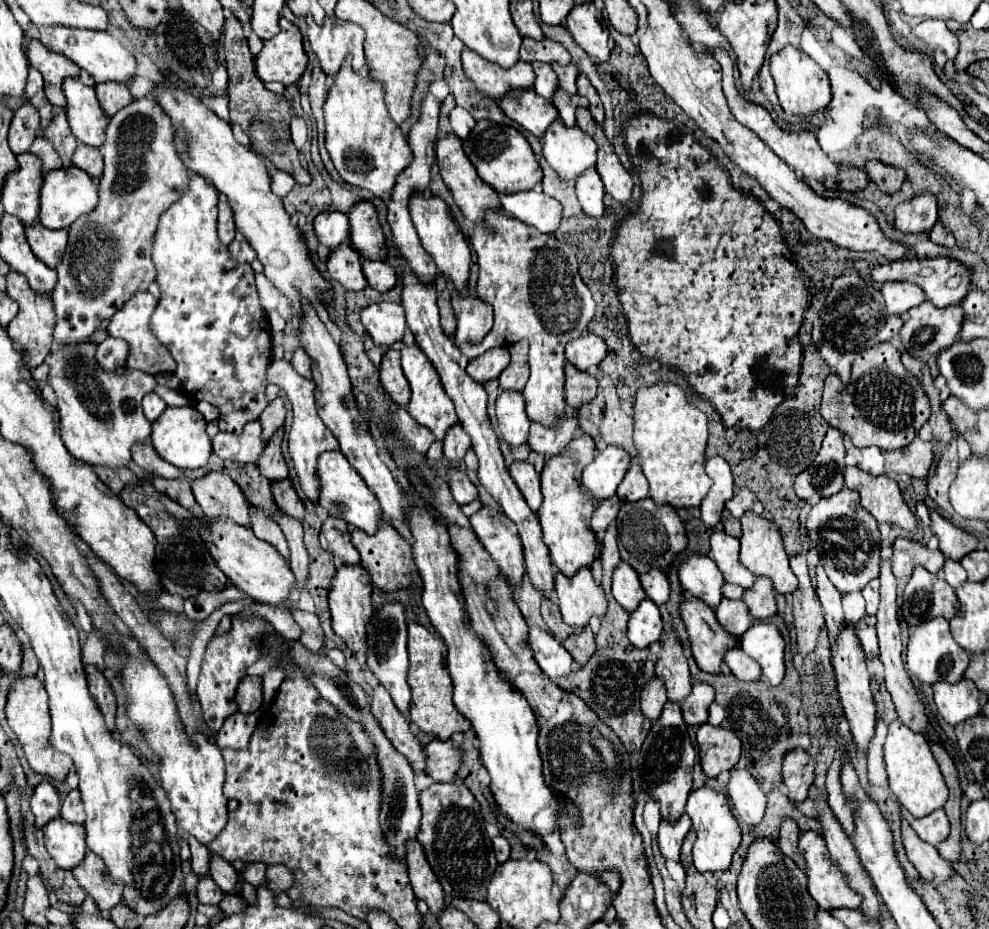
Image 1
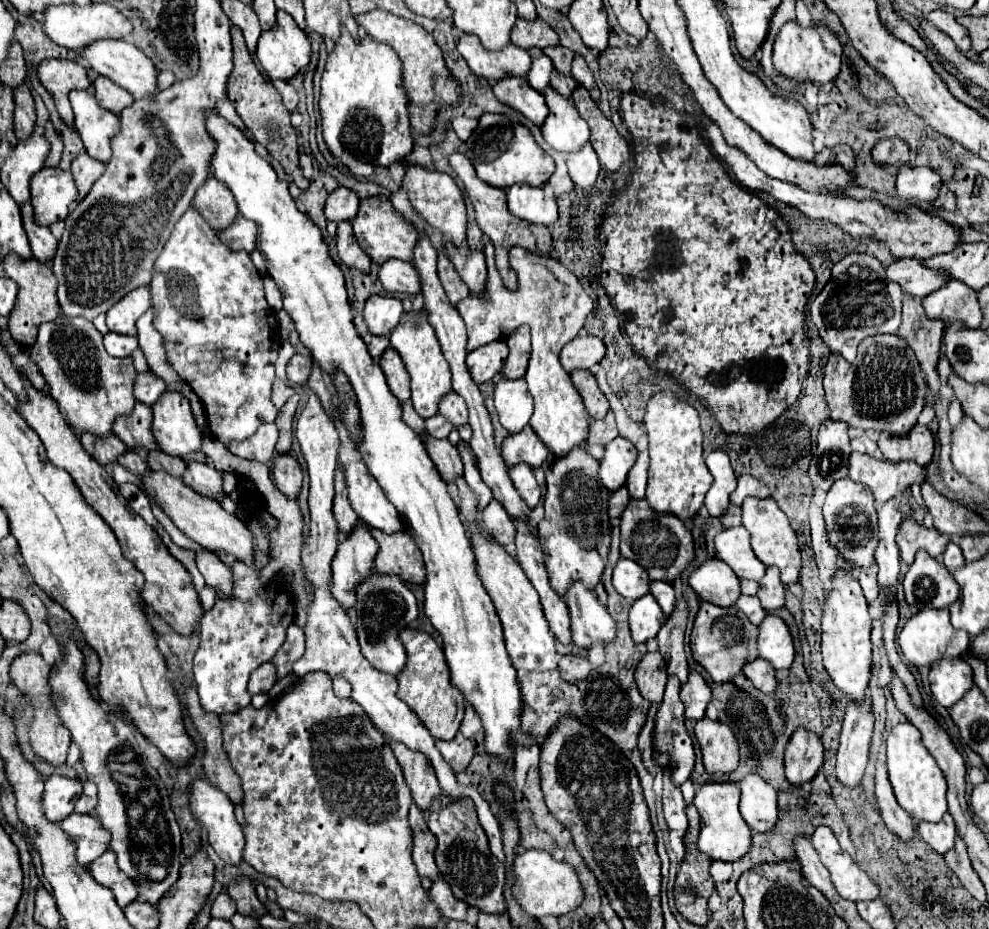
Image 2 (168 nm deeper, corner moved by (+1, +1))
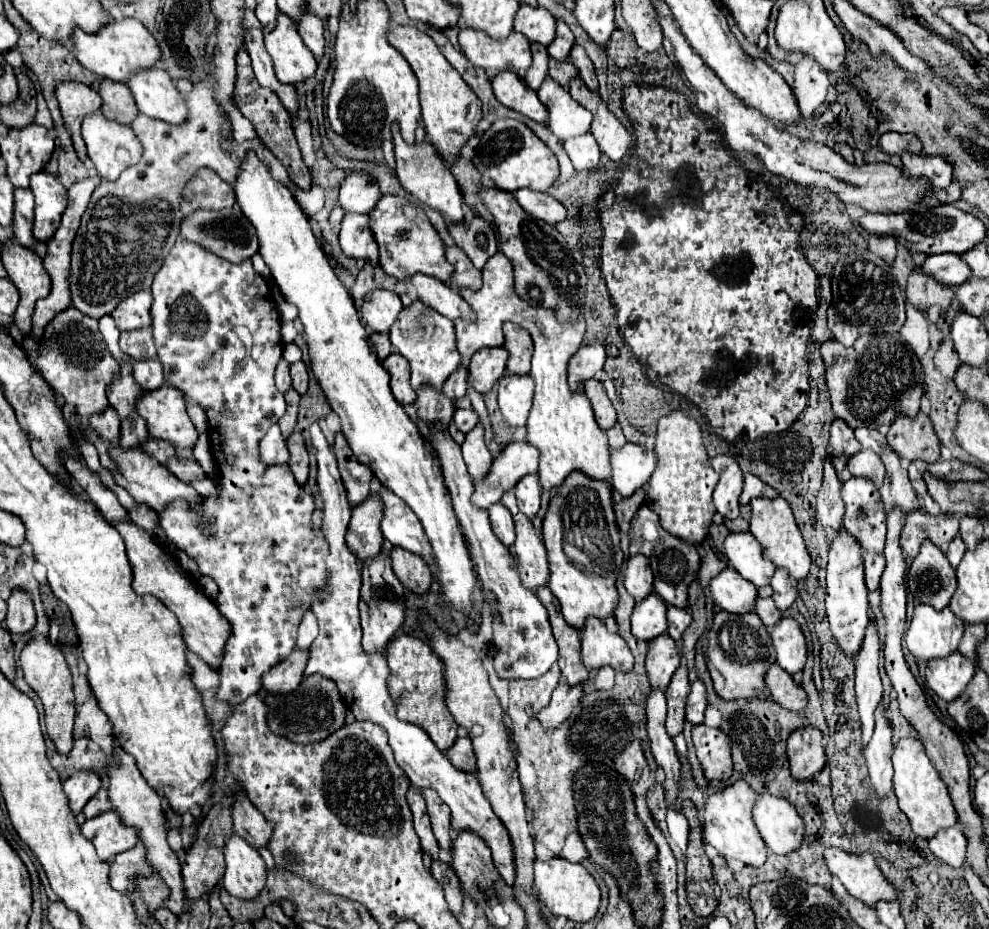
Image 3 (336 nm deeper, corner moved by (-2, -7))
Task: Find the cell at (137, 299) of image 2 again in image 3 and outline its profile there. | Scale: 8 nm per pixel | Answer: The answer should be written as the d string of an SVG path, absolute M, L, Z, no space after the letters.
M146 290L136 292L134 296L122 300L122 304L118 304L118 308L112 312L118 330L128 332L148 328L152 324L150 306L152 306L152 294Z

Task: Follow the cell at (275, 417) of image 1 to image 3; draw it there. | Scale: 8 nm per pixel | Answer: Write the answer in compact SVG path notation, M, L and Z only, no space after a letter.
M282 358L282 360L278 362L278 366L276 366L276 386L278 386L280 392L288 390L290 384L292 384L292 380L290 380L290 372L288 372L288 366L290 366L290 364L286 364L284 358Z

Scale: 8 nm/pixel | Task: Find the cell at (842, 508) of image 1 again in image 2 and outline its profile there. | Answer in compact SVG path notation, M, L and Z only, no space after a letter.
M841 478L833 482L823 504L823 518L827 526L829 544L845 560L845 566L857 568L857 570L869 568L873 564L873 554L879 546L877 512L875 512L871 490L859 482L853 482L851 478Z

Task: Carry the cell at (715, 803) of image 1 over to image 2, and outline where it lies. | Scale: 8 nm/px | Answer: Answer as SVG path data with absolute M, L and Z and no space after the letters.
M711 782L699 786L693 806L701 816L701 834L699 834L699 852L705 852L711 860L735 862L751 846L751 830L739 812L739 784L735 782Z

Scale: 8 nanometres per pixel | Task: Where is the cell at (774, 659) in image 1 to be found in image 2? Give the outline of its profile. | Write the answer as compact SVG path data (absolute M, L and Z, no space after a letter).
M765 616L765 620L759 624L757 652L759 658L767 660L775 670L783 670L791 666L795 658L793 636L781 618Z

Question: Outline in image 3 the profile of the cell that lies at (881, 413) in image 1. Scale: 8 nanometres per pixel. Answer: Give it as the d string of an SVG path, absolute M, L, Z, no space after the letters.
M866 334L850 348L844 348L836 340L828 340L822 344L820 354L826 366L826 386L830 390L834 414L850 428L878 428L882 424L892 424L900 414L918 414L922 398L922 366L900 334Z

